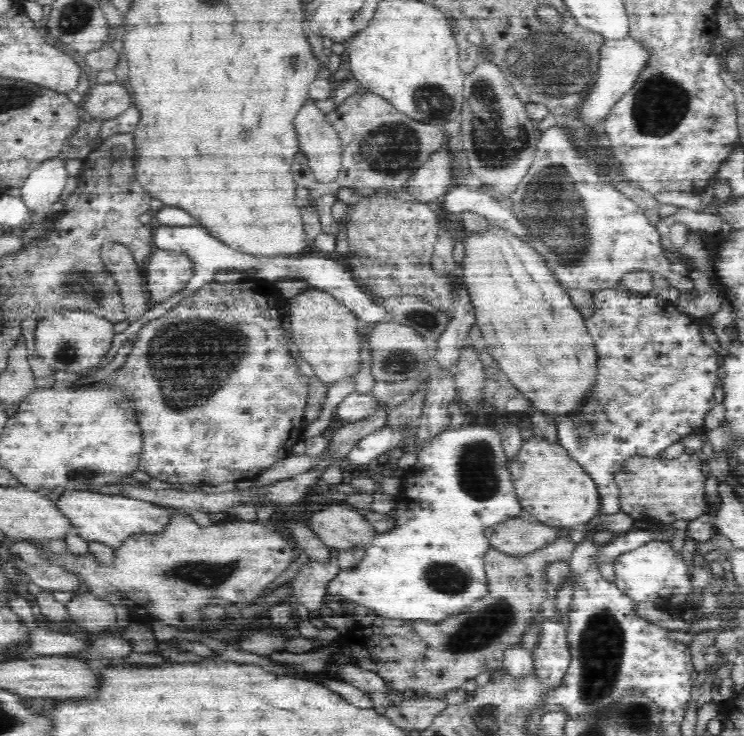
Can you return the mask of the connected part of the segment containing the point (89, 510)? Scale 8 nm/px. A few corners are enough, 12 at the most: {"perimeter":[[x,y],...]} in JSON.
{"perimeter":[[66,491],[55,504],[73,532],[112,548],[158,533],[164,508],[125,495]]}

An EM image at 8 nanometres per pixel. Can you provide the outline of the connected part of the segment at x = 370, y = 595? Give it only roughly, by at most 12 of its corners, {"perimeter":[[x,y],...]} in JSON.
{"perimeter":[[503,419],[446,426],[326,594],[412,623],[486,593],[522,514]]}

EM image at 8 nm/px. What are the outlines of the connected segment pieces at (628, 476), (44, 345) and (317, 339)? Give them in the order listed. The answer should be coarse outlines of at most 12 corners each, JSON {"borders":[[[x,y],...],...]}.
{"borders":[[[699,453],[625,460],[620,512],[667,524],[703,514]],[[60,308],[37,319],[35,349],[53,371],[85,375],[114,323]],[[325,288],[286,301],[291,336],[329,386],[356,372],[360,321]]]}

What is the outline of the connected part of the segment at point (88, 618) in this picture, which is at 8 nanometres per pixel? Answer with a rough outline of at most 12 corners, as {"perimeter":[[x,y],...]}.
{"perimeter":[[92,593],[67,602],[69,620],[98,634],[117,628],[114,605]]}

